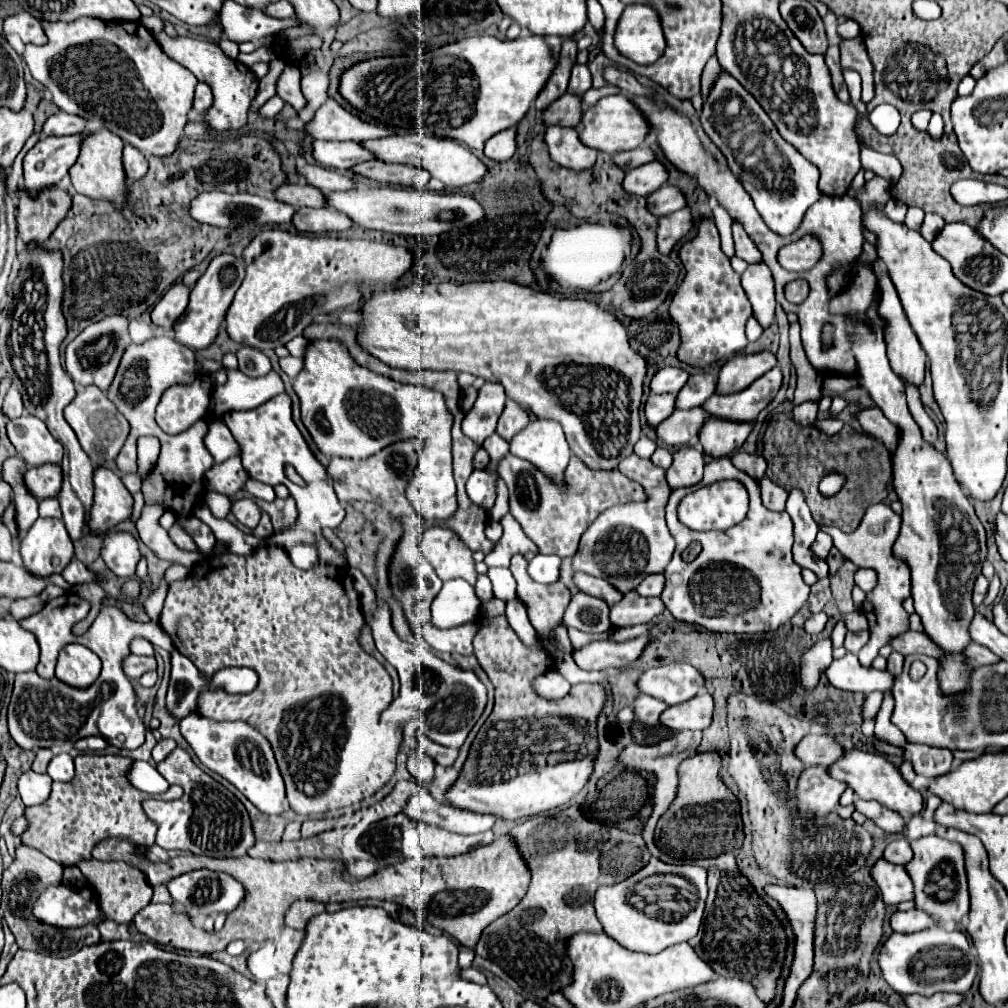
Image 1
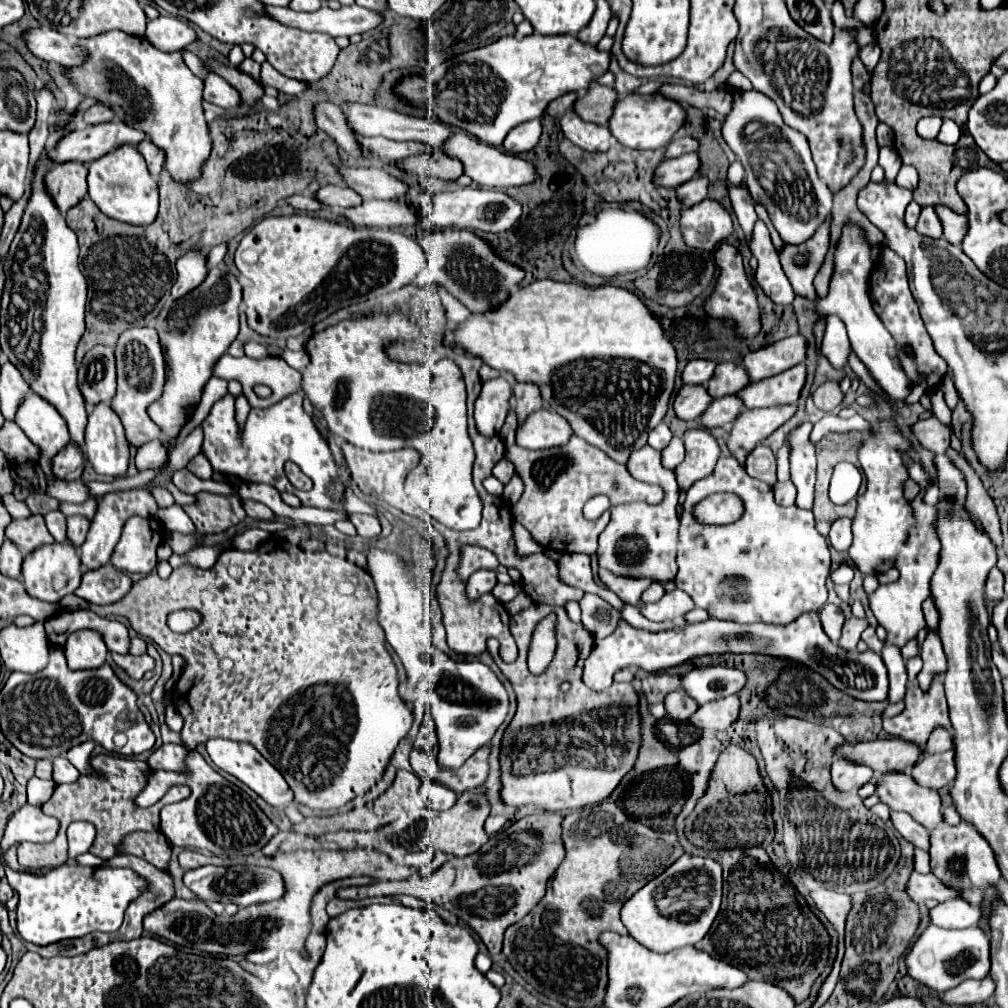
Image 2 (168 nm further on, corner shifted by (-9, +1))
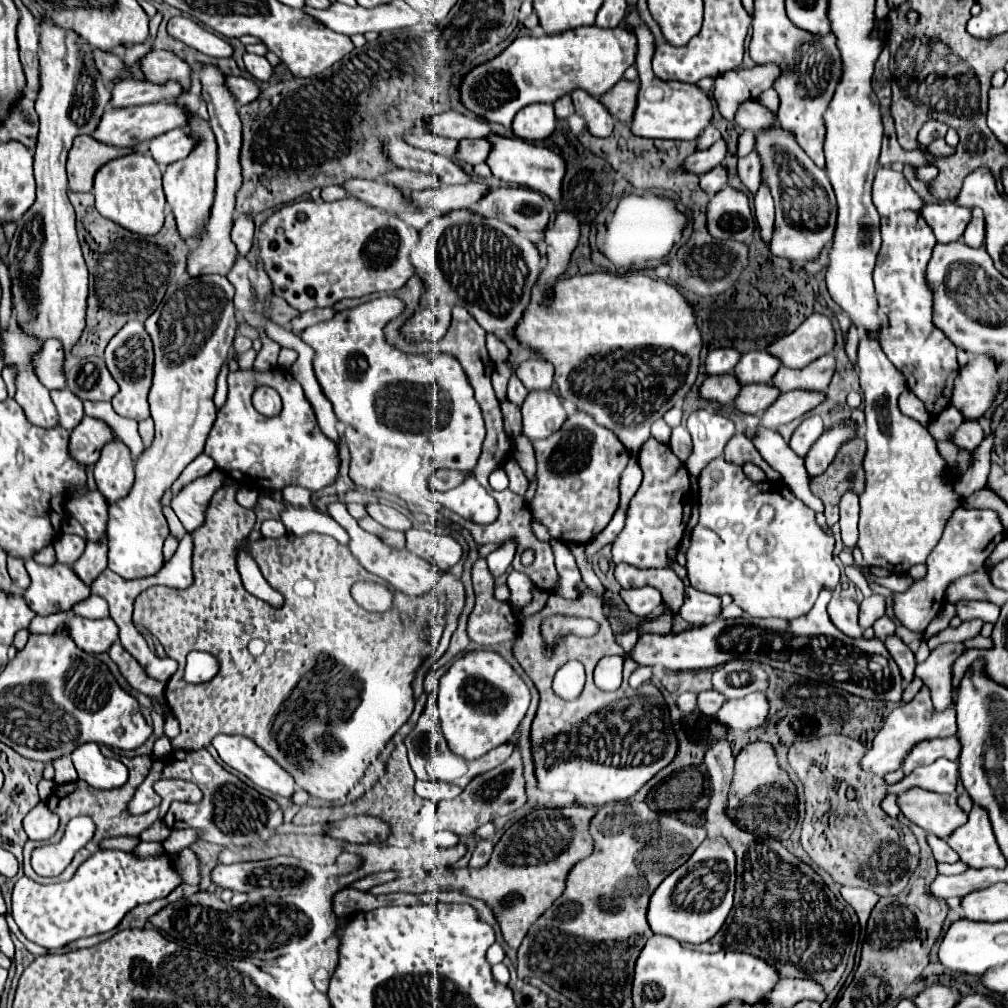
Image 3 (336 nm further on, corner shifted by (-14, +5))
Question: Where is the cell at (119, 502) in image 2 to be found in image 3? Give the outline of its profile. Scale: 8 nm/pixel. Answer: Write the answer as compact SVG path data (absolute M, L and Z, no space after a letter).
M108 536L100 538L100 542L88 542L84 554L72 564L74 572L90 584L104 568L108 566Z

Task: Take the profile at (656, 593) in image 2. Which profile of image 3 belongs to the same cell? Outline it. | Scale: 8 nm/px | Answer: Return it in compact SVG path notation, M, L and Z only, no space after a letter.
M644 586L644 588L634 588L634 590L622 590L620 592L624 602L630 606L630 610L636 616L646 616L650 614L660 602L662 602L662 594L660 590L652 588L652 586Z

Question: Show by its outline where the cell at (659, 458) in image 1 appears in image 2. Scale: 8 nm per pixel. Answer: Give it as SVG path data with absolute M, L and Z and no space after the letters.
M675 436L675 438L669 442L669 446L667 446L661 454L663 454L663 464L665 464L665 468L675 470L675 468L677 468L677 464L681 464L681 460L685 458L683 440Z

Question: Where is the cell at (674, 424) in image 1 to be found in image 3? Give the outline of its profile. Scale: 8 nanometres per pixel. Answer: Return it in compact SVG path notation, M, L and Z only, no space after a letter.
M744 384L734 398L734 408L744 414L762 414L778 398L778 390L768 384Z

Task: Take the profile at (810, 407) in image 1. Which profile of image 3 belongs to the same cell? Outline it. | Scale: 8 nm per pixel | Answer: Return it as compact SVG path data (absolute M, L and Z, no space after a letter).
M810 416L806 418L792 434L792 440L790 440L790 448L800 456L800 458L806 458L806 454L810 452L810 448L814 446L814 442L822 436L824 432L824 424L822 424L822 418L820 416Z

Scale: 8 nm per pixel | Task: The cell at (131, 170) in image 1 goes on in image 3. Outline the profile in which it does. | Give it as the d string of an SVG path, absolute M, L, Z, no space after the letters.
M174 128L170 132L164 132L162 136L150 140L150 144L148 144L152 158L160 166L168 166L176 160L186 158L190 154L192 146L194 146L194 140L182 128Z

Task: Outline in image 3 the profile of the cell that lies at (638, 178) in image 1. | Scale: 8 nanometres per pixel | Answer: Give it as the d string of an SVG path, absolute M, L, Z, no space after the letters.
M718 140L708 150L702 150L702 152L698 150L694 154L690 154L684 160L682 168L686 172L692 172L692 174L698 174L700 176L700 174L712 170L714 166L718 166L724 160L724 156L726 156L726 142L724 140Z

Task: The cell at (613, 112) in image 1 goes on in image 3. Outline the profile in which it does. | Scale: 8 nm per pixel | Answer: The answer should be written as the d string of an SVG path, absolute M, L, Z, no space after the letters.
M636 10L628 16L628 24L634 26L636 38L638 38L638 58L636 58L636 68L640 74L640 90L638 90L638 104L632 116L630 130L634 136L642 138L664 138L664 140L696 140L704 126L712 118L712 102L710 98L696 88L694 84L684 84L684 82L666 82L654 76L650 68L652 60L652 50L654 50L654 38L650 30L640 22Z

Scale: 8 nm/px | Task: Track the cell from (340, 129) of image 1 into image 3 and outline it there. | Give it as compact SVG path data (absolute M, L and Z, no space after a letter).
M442 112L424 120L424 128L446 138L464 140L464 138L484 138L490 132L490 126L482 118L464 116L458 112Z

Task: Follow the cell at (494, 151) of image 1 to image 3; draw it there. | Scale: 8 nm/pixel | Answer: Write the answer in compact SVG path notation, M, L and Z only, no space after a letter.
M530 104L530 108L522 108L522 112L516 114L512 132L522 140L536 142L548 138L554 132L554 126L556 116L550 104Z

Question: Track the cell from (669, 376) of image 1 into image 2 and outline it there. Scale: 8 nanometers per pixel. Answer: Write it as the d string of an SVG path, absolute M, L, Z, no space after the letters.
M691 360L683 370L683 382L685 384L707 384L713 376L717 362L713 360Z

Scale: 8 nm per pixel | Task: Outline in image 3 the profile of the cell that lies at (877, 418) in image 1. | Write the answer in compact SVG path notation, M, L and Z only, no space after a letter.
M974 420L962 422L960 428L952 434L954 444L958 444L962 448L968 448L968 450L974 450L982 442L982 438L984 438L984 432L982 432L980 424L974 422Z

